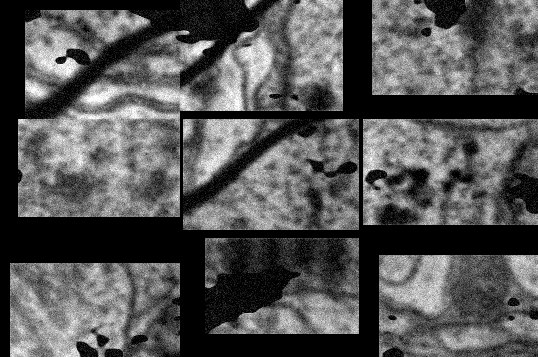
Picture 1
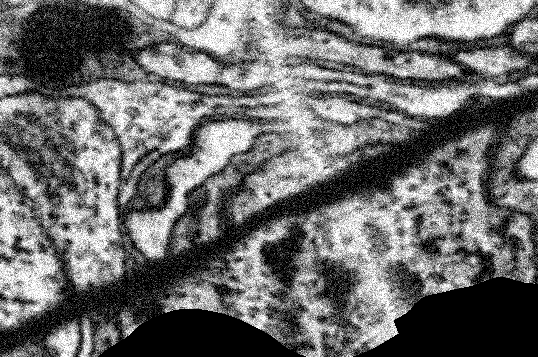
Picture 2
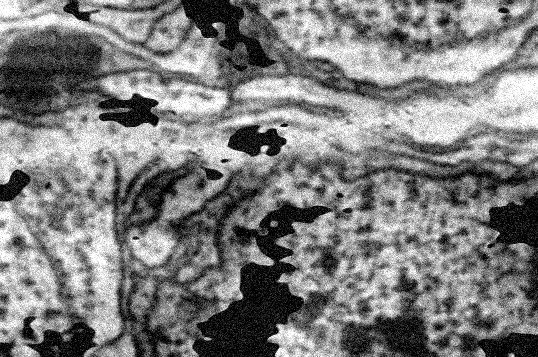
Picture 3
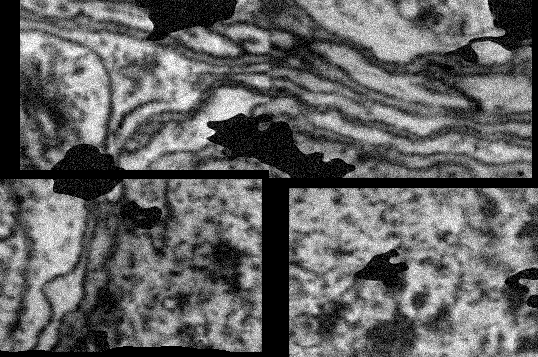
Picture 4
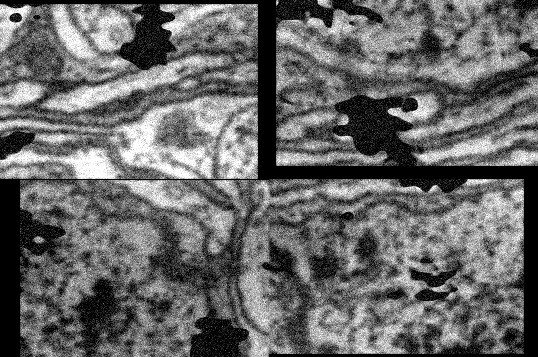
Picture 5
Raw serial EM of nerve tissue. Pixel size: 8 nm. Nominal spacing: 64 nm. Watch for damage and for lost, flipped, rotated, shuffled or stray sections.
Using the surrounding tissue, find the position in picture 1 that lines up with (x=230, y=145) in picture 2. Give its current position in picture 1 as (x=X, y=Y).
(x=234, y=134)

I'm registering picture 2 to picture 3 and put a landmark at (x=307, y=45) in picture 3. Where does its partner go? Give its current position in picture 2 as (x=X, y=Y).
(x=323, y=0)

